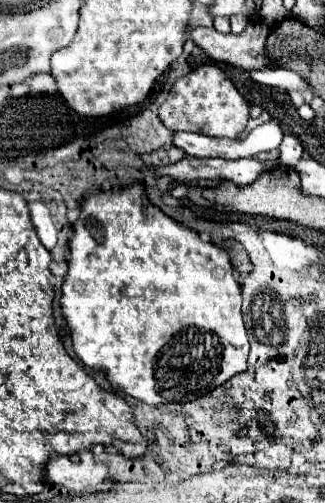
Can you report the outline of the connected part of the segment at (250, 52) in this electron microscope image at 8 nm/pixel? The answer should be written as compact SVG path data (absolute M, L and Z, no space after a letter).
M259 21L259 23L249 23L247 29L245 29L241 35L233 35L233 33L223 35L223 33L215 31L215 29L197 27L197 29L193 29L193 31L189 33L189 39L193 39L193 41L195 41L209 57L213 57L215 61L219 61L219 63L229 63L229 65L233 65L233 67L237 67L237 69L243 69L243 71L251 73L251 71L263 71L263 69L275 69L275 67L279 67L279 63L277 63L275 59L271 59L271 57L267 55L267 49L265 49L265 39L267 39L269 31L271 31L269 25L263 23L263 21Z

